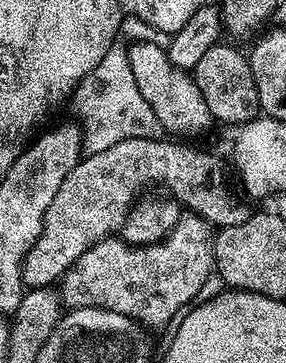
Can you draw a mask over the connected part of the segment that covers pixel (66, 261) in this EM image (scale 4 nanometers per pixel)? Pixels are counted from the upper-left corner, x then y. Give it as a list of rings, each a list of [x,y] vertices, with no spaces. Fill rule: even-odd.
[[[164,136],[122,140],[114,148],[106,148],[106,152],[81,157],[80,163],[66,172],[62,188],[58,188],[50,208],[46,208],[40,235],[20,265],[20,279],[25,287],[48,288],[59,283],[94,243],[121,229],[128,210],[141,193],[140,186],[147,182],[165,182],[181,207],[207,219],[216,228],[242,224],[250,213],[250,207],[232,191],[228,170],[216,155],[199,150],[196,144],[181,144]]]

